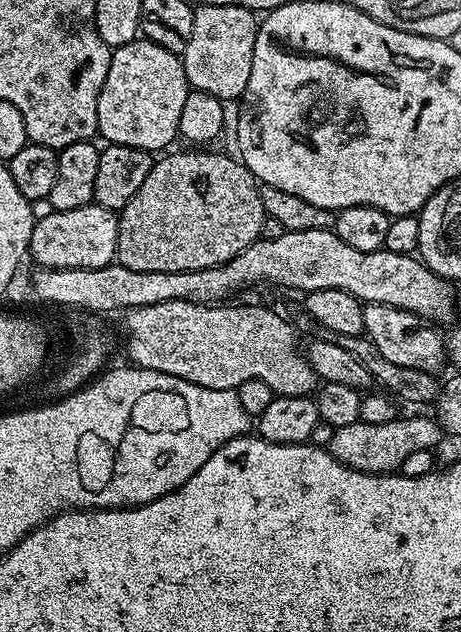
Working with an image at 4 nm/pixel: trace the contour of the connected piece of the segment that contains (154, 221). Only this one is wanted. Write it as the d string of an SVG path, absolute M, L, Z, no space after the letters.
M206 148L182 149L186 150L179 154L163 153L155 161L136 196L132 196L118 214L117 265L132 268L132 272L175 274L203 270L232 260L232 256L244 252L244 248L262 237L262 225L267 216L260 200L260 183L252 171L234 156L209 154Z

